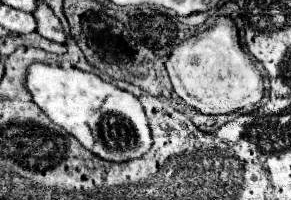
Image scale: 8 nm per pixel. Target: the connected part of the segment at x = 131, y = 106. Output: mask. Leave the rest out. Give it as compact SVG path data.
M34 63L28 69L26 87L32 93L34 103L52 123L64 127L84 149L104 161L132 161L142 157L152 147L148 119L140 101L132 93L102 81L94 73L84 73L74 67L62 69L46 63Z

